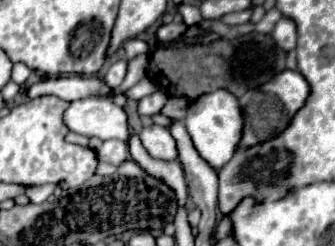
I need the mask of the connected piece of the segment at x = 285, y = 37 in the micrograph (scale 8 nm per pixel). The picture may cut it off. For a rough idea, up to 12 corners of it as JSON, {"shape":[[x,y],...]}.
{"shape":[[282,17],[272,31],[278,47],[296,47],[296,23]]}

